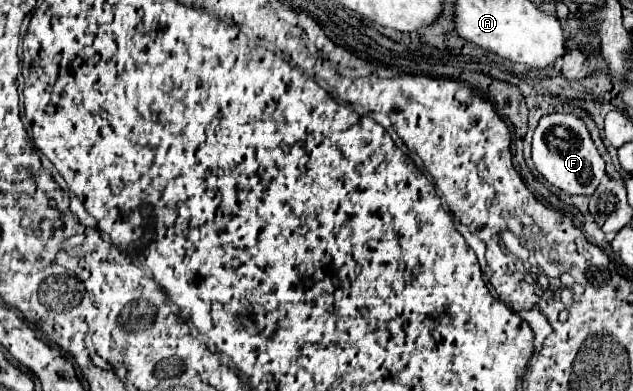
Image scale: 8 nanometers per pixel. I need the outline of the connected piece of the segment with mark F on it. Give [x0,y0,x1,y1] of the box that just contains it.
[533,114,605,196]

